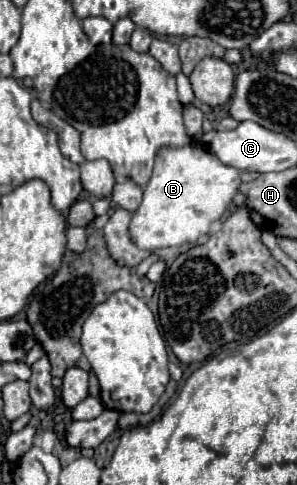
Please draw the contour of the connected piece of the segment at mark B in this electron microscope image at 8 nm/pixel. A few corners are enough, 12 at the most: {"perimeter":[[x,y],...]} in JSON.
{"perimeter":[[203,145],[161,147],[129,235],[147,251],[197,243],[239,169]]}

